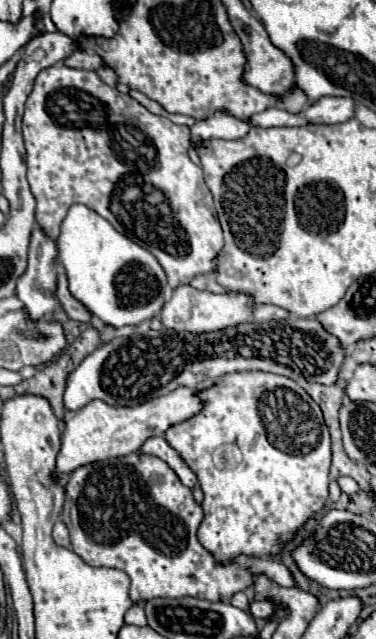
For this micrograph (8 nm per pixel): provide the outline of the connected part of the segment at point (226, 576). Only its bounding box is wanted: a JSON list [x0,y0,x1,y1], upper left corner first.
[62,451,294,601]

